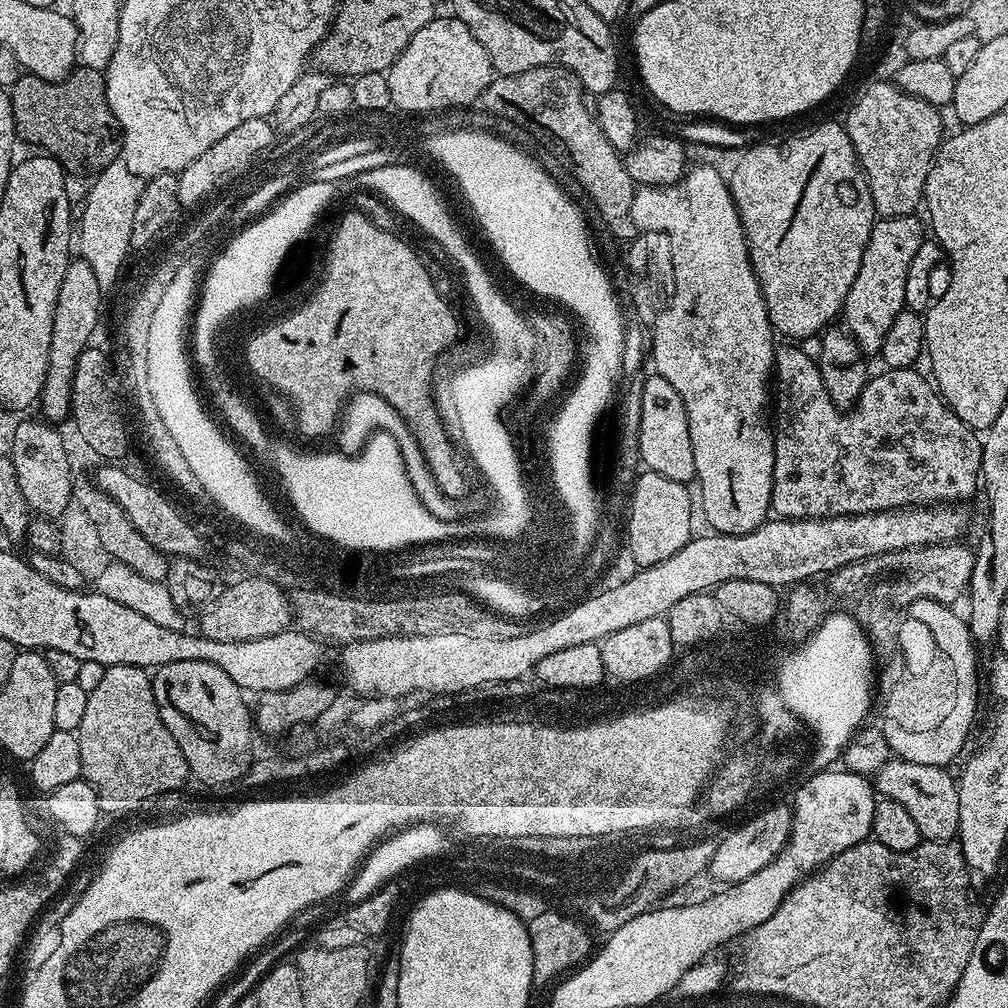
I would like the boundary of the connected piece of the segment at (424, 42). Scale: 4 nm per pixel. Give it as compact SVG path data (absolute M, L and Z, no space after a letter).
M447 14L441 18L434 18L402 50L402 54L388 69L386 75L390 82L390 98L396 96L399 104L404 104L404 114L435 114L441 110L449 108L459 108L461 106L472 106L480 99L480 95L486 90L488 83L494 79L492 63L482 50L482 42L470 34L470 26L466 22L457 20L455 15Z

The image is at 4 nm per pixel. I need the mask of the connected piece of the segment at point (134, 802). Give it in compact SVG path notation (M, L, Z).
M109 664L103 669L104 672L100 676L100 681L96 685L88 688L88 697L86 698L86 711L82 717L82 722L78 729L80 737L80 749L82 750L82 776L92 785L92 789L96 791L96 797L100 803L101 813L112 816L120 816L123 812L136 812L140 807L140 803L144 798L149 798L152 794L162 794L163 791L174 791L183 789L183 784L190 780L188 763L182 754L182 750L178 746L178 742L174 742L174 734L170 734L170 730L166 730L166 726L160 717L160 711L156 705L154 698L154 690L152 689L152 676L147 671L133 664Z

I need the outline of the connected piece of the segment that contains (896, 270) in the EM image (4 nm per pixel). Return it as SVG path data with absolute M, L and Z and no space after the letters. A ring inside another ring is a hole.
M919 215L910 216L885 216L877 219L876 225L870 230L870 242L866 242L866 250L862 254L862 266L858 266L858 278L854 278L854 286L850 286L850 294L846 294L846 302L842 313L843 327L855 338L860 347L860 351L865 354L879 353L882 342L886 342L886 330L890 330L890 326L894 323L894 318L898 318L900 312L905 311L904 299L906 298L906 273L910 271L910 261L914 259L914 254L918 254L918 246L922 246L922 242L926 239L926 224L923 219L919 220Z

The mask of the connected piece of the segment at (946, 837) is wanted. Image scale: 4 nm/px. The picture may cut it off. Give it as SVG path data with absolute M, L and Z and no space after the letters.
M893 758L889 760L888 764L880 772L876 773L874 777L874 788L883 799L898 802L902 806L906 806L906 810L910 810L914 822L918 822L920 835L925 841L948 842L960 830L958 824L958 790L956 789L958 780L953 773L951 776L950 772L947 767L924 766L915 764L915 762Z

